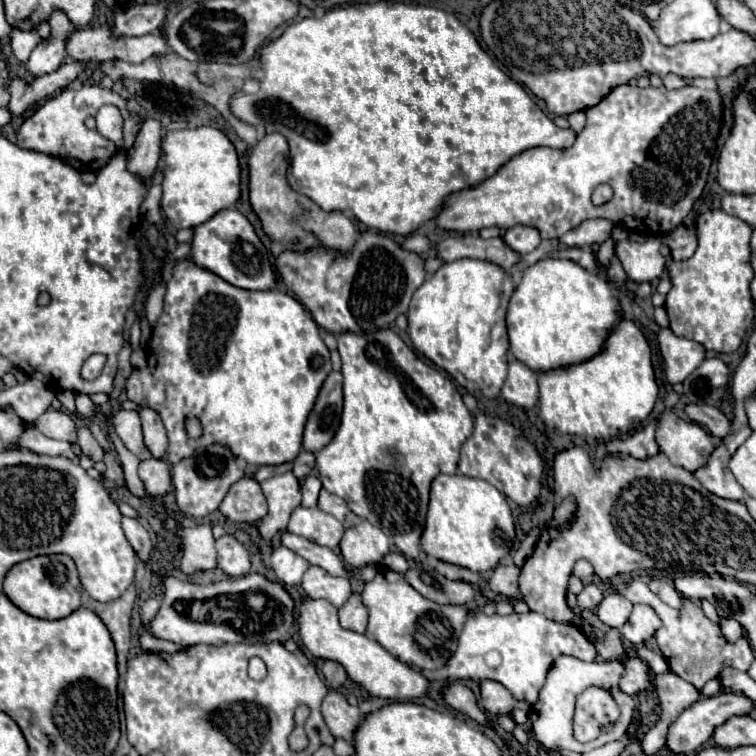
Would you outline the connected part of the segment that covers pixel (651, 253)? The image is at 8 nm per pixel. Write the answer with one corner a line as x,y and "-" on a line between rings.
652,236
644,244
620,240
614,244
614,254
620,258
630,280
638,284
650,282
664,272
664,256
658,252
660,244
660,236

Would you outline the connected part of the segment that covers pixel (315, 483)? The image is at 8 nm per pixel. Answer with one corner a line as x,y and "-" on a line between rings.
306,476
302,480
302,504
310,506
310,508
316,506
320,488
322,488
322,484
320,484
320,480
316,476

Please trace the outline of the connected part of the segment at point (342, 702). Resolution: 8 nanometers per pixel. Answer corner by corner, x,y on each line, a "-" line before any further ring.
330,690
322,700
322,716
334,738
352,740
356,726
362,722
358,706
350,706
346,696
338,690

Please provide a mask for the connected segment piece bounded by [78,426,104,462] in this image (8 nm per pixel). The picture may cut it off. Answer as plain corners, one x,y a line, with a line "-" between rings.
78,426
78,444
80,444
80,448
82,448
82,454
84,454
84,456
92,458
94,462
102,460
102,456
104,456
102,446
94,440
92,432
90,432
88,428
84,428
84,426

